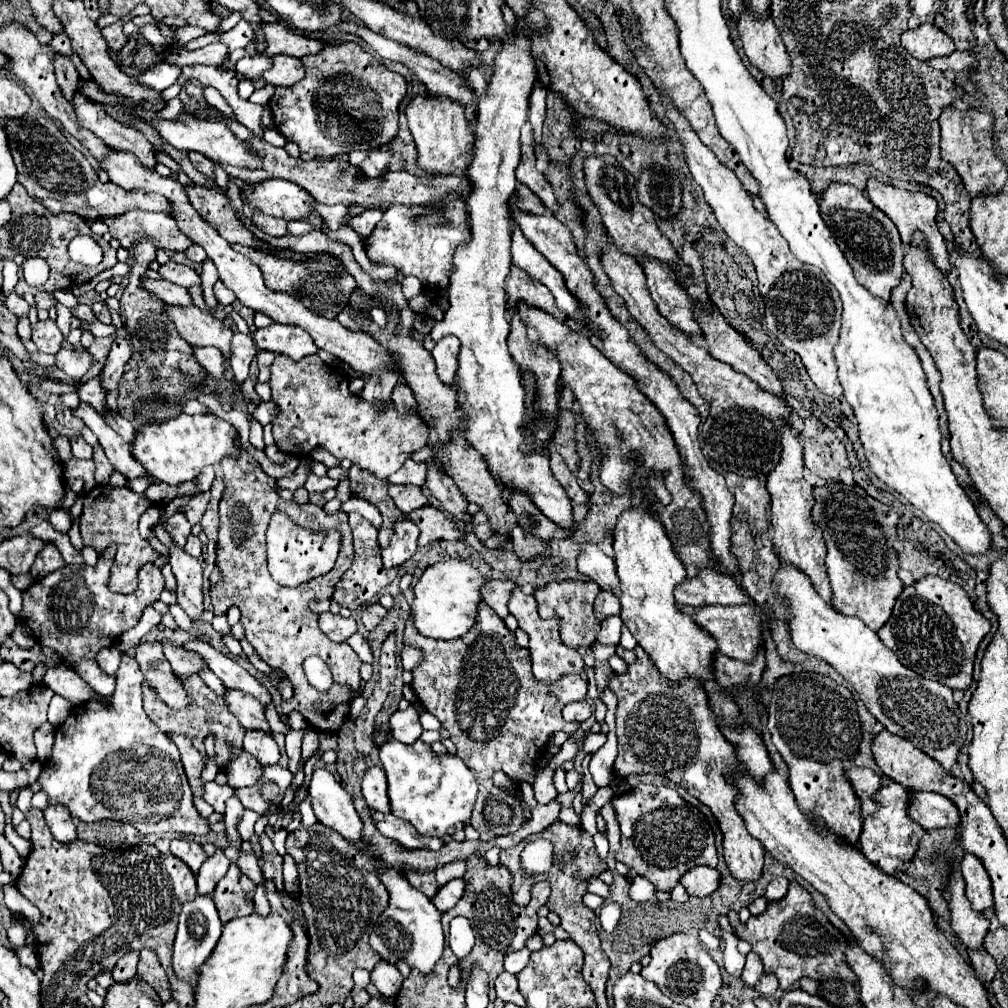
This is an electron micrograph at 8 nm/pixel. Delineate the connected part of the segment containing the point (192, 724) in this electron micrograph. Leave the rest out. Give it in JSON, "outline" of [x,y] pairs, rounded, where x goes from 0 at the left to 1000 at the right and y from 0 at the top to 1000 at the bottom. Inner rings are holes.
{"outline":[[[188,671],[185,675],[181,675],[181,679],[185,681],[185,687],[190,690],[190,702],[183,702],[183,704],[171,704],[167,702],[159,692],[153,690],[151,683],[143,677],[143,704],[147,706],[147,710],[151,712],[153,718],[157,718],[157,722],[163,728],[179,728],[190,734],[190,738],[194,740],[196,746],[202,748],[202,730],[204,728],[212,728],[214,730],[214,758],[220,762],[226,756],[228,750],[228,740],[240,742],[240,732],[244,728],[242,720],[236,716],[234,710],[230,710],[230,706],[226,704],[226,700],[222,698],[220,690],[214,690],[202,677],[198,671]]]}

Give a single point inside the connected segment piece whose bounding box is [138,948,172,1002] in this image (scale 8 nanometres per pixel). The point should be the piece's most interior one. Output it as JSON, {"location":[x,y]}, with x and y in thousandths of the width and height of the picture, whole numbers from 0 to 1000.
{"location":[149,962]}

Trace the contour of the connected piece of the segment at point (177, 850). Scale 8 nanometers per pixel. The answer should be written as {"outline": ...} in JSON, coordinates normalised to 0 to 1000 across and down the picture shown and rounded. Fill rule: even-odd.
{"outline":[[[175,831],[175,833],[171,833],[171,835],[169,835],[169,845],[171,845],[175,851],[179,851],[181,855],[185,855],[187,861],[188,861],[192,867],[196,867],[200,855],[206,851],[206,849],[202,847],[200,839],[198,839],[196,835],[188,833],[188,831]]]}

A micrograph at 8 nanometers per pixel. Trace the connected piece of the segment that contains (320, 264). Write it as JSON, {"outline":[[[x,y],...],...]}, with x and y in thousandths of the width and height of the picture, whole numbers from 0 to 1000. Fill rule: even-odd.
{"outline":[[[262,240],[260,246],[250,246],[250,244],[240,244],[240,242],[232,242],[232,246],[236,250],[240,250],[242,254],[248,254],[248,258],[258,264],[258,268],[262,272],[262,280],[268,288],[284,290],[284,292],[292,294],[294,298],[298,298],[308,310],[323,313],[323,315],[333,315],[343,306],[343,302],[347,300],[347,294],[355,286],[351,274],[343,268],[339,258],[327,250],[317,250],[317,252],[313,252],[312,258],[294,260],[294,258],[272,252],[272,248],[266,240]]]}

